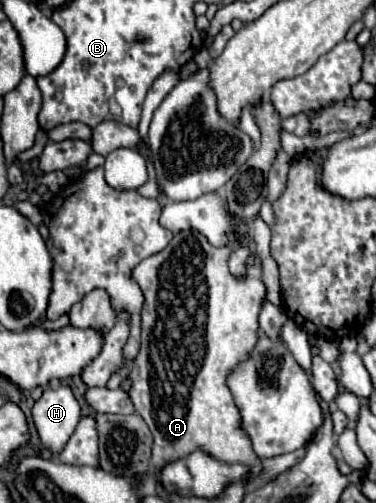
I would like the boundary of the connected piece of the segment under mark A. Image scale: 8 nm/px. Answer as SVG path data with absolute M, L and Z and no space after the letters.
M198 230L190 232L178 232L168 242L168 246L142 260L134 272L132 278L138 282L142 294L144 294L144 306L142 306L142 340L140 340L140 352L130 362L128 382L130 382L130 398L136 406L136 412L146 420L146 424L152 430L154 444L152 444L152 464L154 472L162 470L168 462L180 460L194 450L202 450L226 464L244 464L250 468L248 482L256 478L262 470L262 460L256 456L250 436L242 428L242 416L240 410L232 398L230 388L226 386L226 378L238 366L244 362L252 348L260 340L260 326L258 326L258 314L262 310L262 304L266 302L266 286L262 282L262 266L252 250L248 262L246 262L246 276L236 278L228 270L228 258L238 246L250 246L252 236L250 234L234 234L234 242L230 246L212 246L206 236L202 236Z

